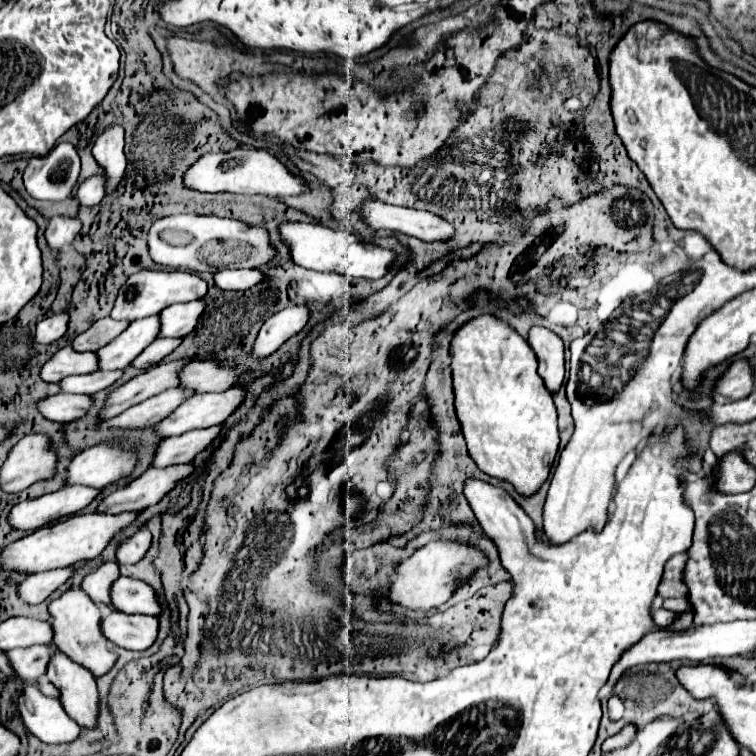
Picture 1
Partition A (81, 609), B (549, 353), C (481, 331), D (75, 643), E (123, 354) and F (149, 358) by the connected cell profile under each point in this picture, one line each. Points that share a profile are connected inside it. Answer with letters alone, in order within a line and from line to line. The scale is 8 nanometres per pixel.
A D
B
C
E
F

